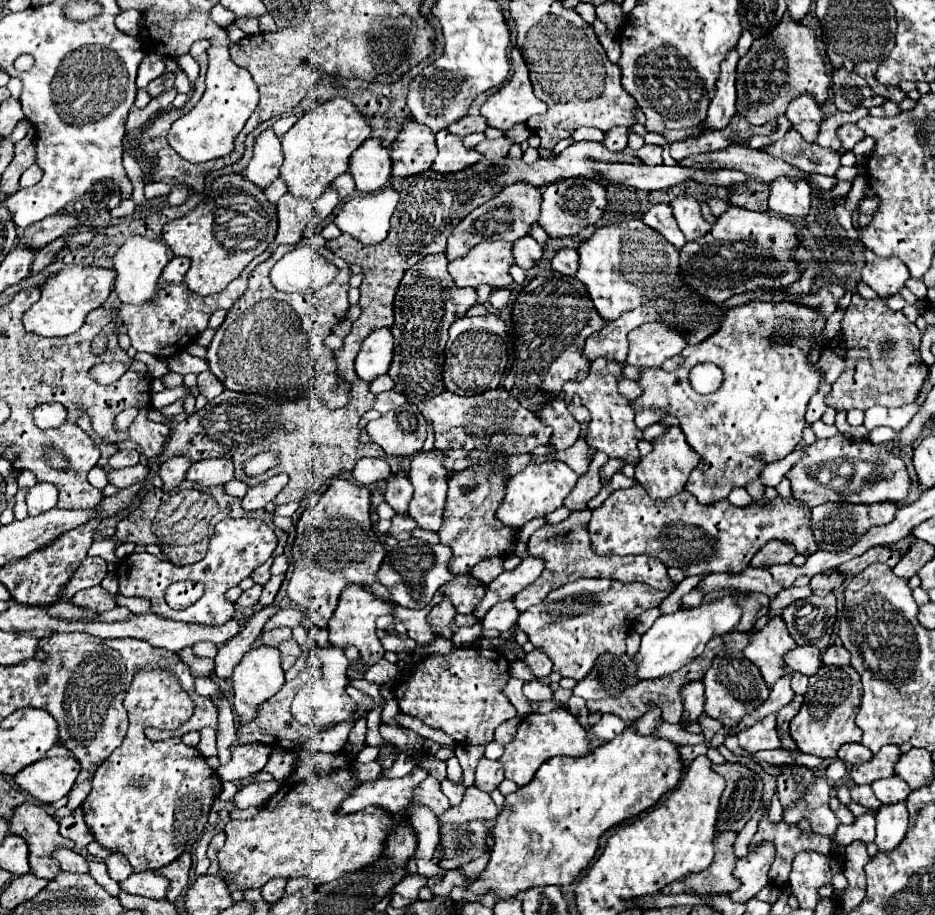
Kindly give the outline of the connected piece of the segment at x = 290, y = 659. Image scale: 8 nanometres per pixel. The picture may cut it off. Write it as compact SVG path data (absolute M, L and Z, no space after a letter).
M294 638L282 642L282 644L278 646L278 650L282 652L282 668L284 668L284 670L288 670L288 668L296 662L296 658L300 656L300 646L298 646L298 642L296 642Z

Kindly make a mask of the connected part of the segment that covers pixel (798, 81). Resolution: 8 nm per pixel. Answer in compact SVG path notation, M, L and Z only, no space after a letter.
M788 12L770 34L752 42L748 54L740 58L736 74L736 110L752 124L764 124L770 120L776 124L776 116L784 114L788 102L800 94L814 94L820 104L828 98L830 76L824 58L818 52L816 34L810 26L788 18Z

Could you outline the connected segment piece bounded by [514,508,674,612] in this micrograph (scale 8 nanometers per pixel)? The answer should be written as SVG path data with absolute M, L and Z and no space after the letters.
M590 508L574 510L560 524L544 524L530 536L528 540L530 556L542 558L546 566L542 574L536 578L536 582L532 582L530 586L526 586L522 592L514 596L514 606L520 612L524 612L528 606L542 602L548 596L548 592L578 578L612 578L618 582L644 582L656 590L674 590L674 582L670 582L666 574L666 566L658 558L648 558L646 555L598 556L588 542L588 532L586 532L588 520L590 520Z

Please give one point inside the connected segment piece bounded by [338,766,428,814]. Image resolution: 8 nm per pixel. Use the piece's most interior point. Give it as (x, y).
(392, 794)

